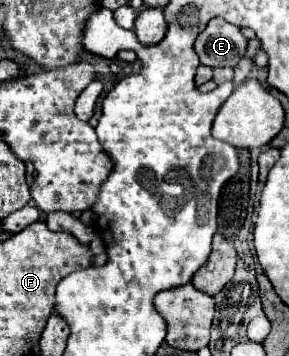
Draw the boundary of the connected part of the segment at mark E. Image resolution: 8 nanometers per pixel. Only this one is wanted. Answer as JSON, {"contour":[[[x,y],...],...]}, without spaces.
{"contour":[[[213,17],[205,31],[195,39],[195,53],[199,55],[199,61],[207,67],[235,67],[237,61],[245,55],[245,49],[247,49],[247,39],[241,35],[241,29],[227,23],[225,19],[221,17]]]}

